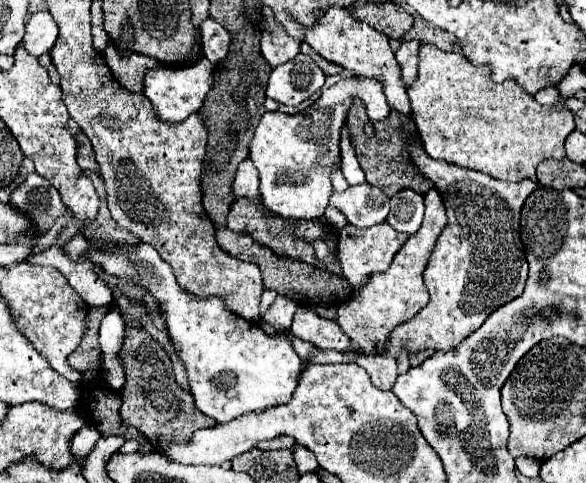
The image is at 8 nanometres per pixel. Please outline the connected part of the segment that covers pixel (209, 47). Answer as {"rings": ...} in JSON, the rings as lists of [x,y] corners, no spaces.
{"rings":[[[212,17],[204,19],[200,25],[200,35],[202,35],[202,53],[210,63],[222,61],[226,57],[228,47],[230,47],[230,35],[228,31]]]}

